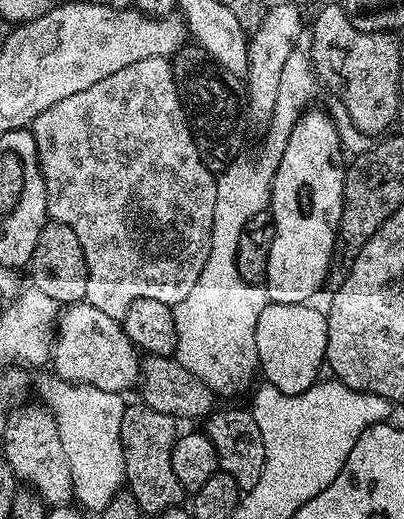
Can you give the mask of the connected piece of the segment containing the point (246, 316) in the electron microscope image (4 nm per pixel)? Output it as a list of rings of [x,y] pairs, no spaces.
[[[301,49],[294,50],[283,67],[283,73],[279,79],[279,90],[275,99],[275,109],[266,124],[267,131],[253,161],[238,159],[230,162],[224,172],[218,174],[214,218],[211,227],[211,243],[209,244],[208,257],[204,263],[203,272],[199,275],[194,289],[190,290],[187,298],[183,299],[173,308],[175,319],[177,347],[174,358],[185,367],[187,371],[203,379],[216,394],[235,393],[239,390],[246,391],[252,386],[251,379],[256,378],[260,365],[255,344],[255,324],[259,321],[259,314],[263,307],[269,304],[268,293],[262,284],[249,282],[239,275],[237,265],[237,253],[239,235],[243,227],[252,216],[264,212],[272,202],[272,188],[275,171],[278,169],[279,160],[282,159],[283,149],[295,123],[301,114],[308,108],[315,87],[316,76],[309,66],[308,54]]]

